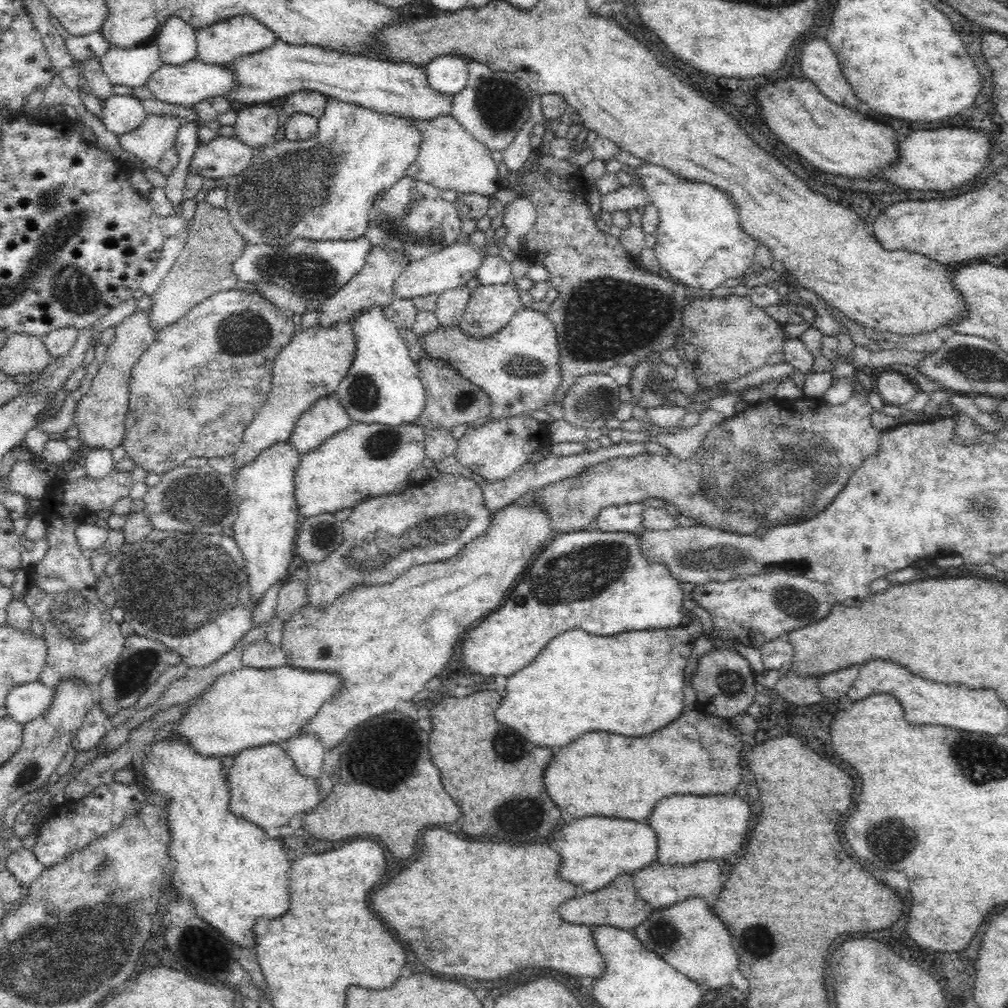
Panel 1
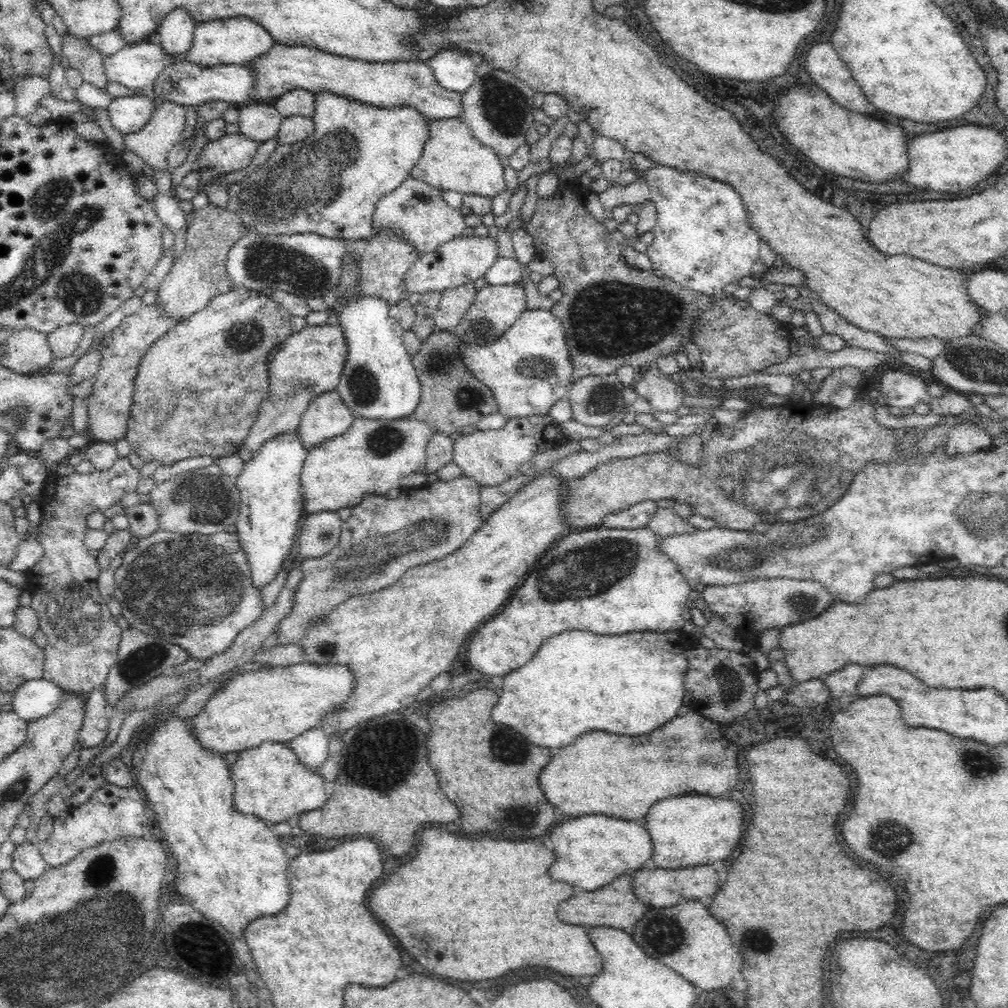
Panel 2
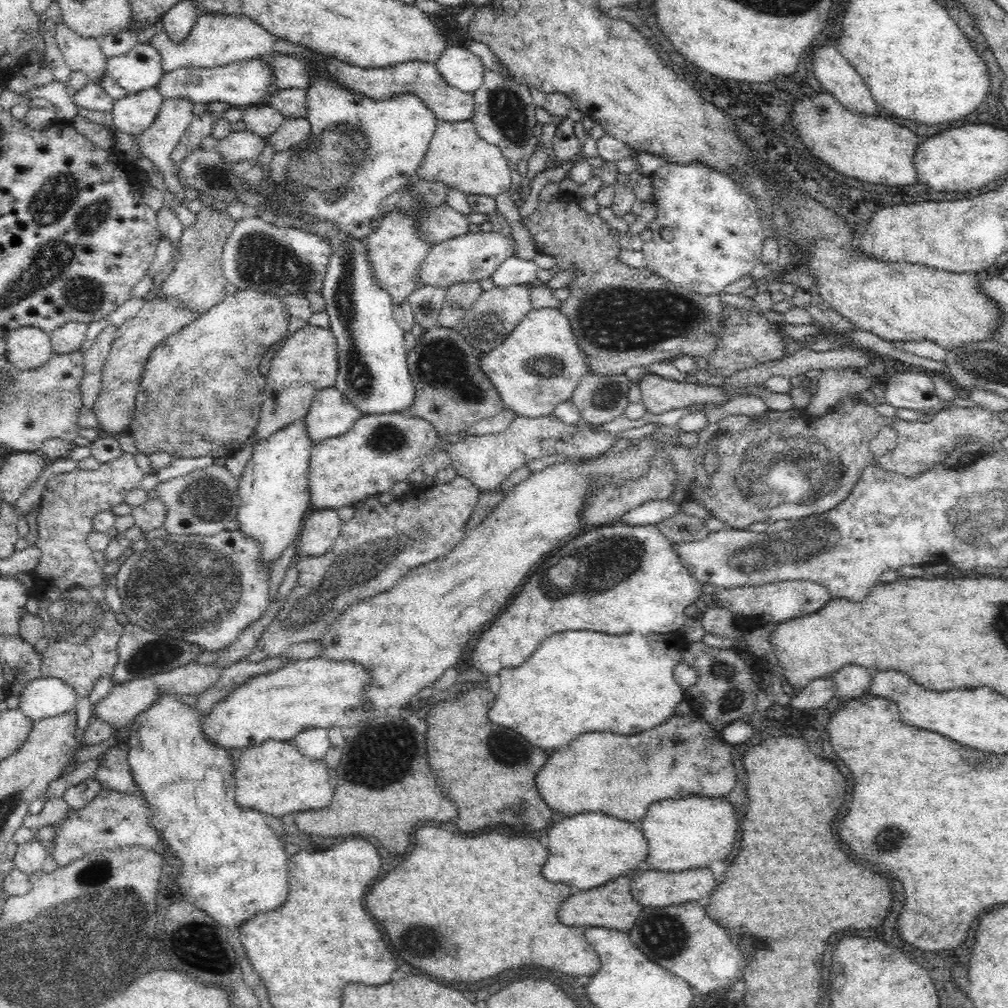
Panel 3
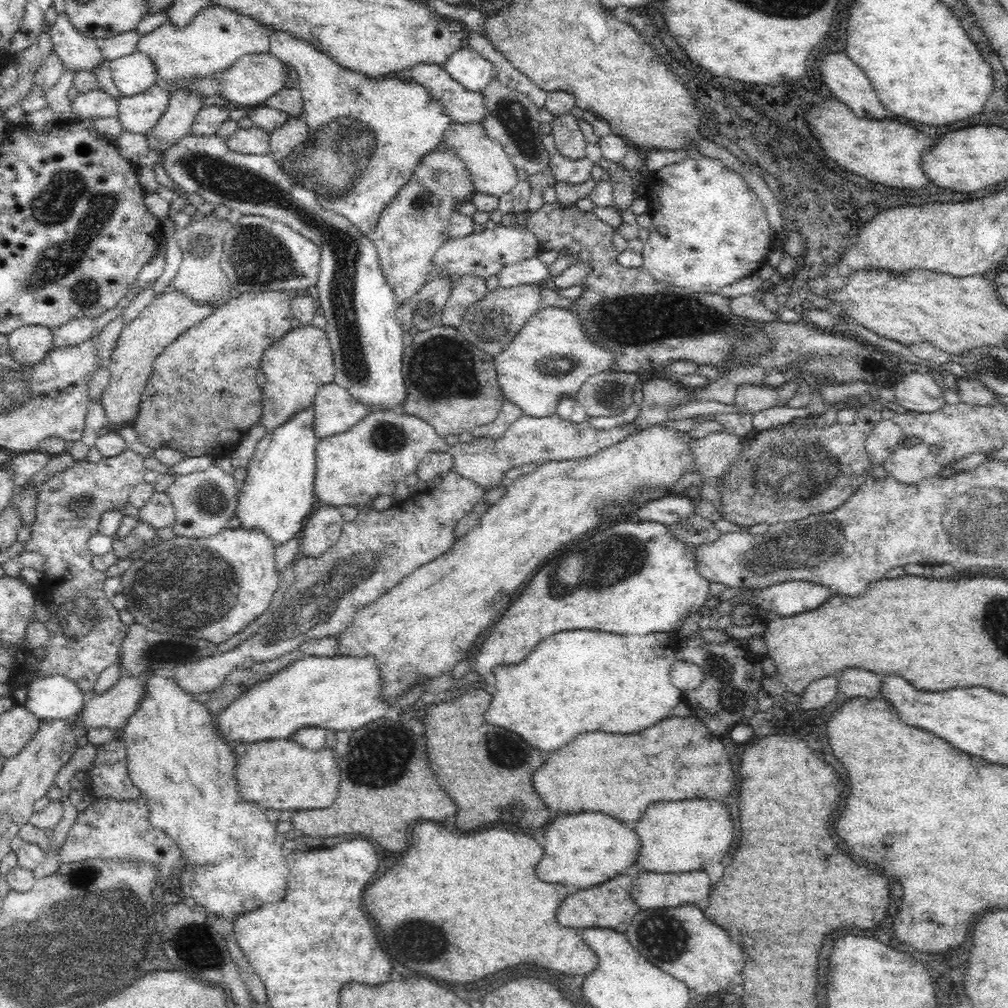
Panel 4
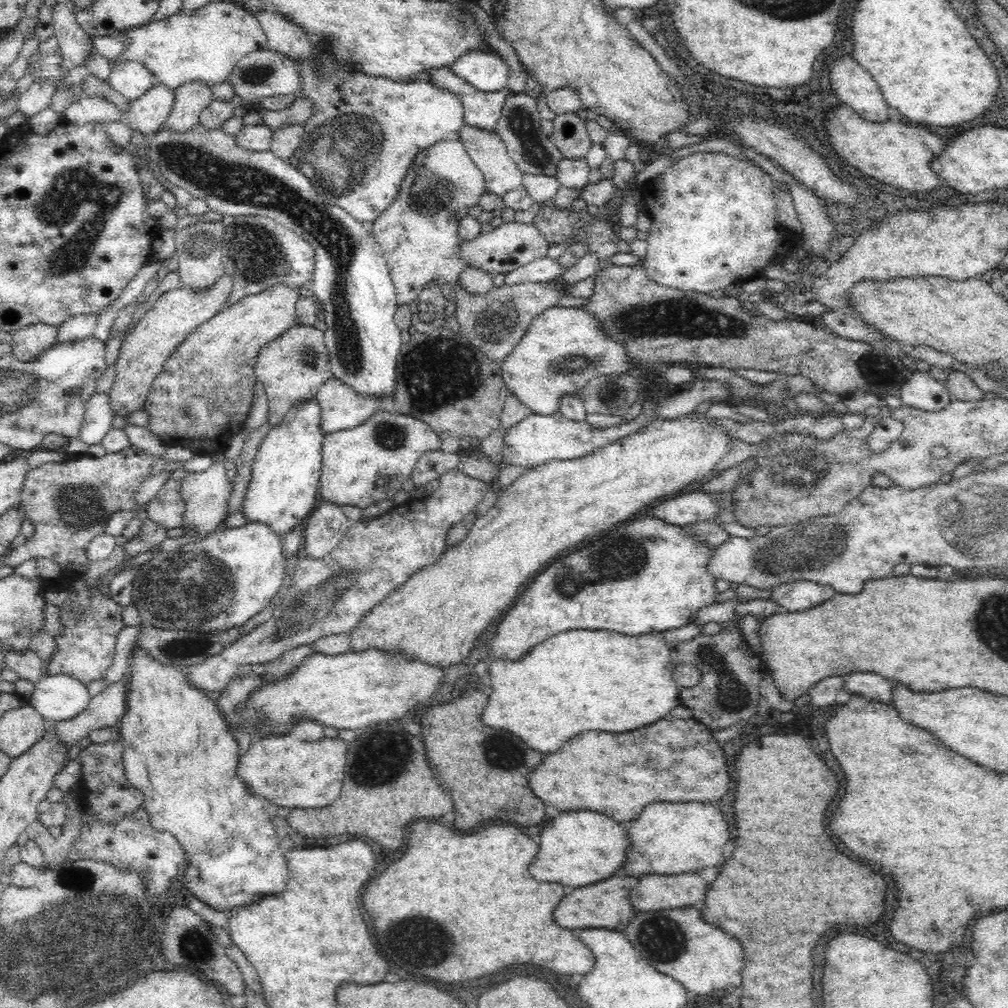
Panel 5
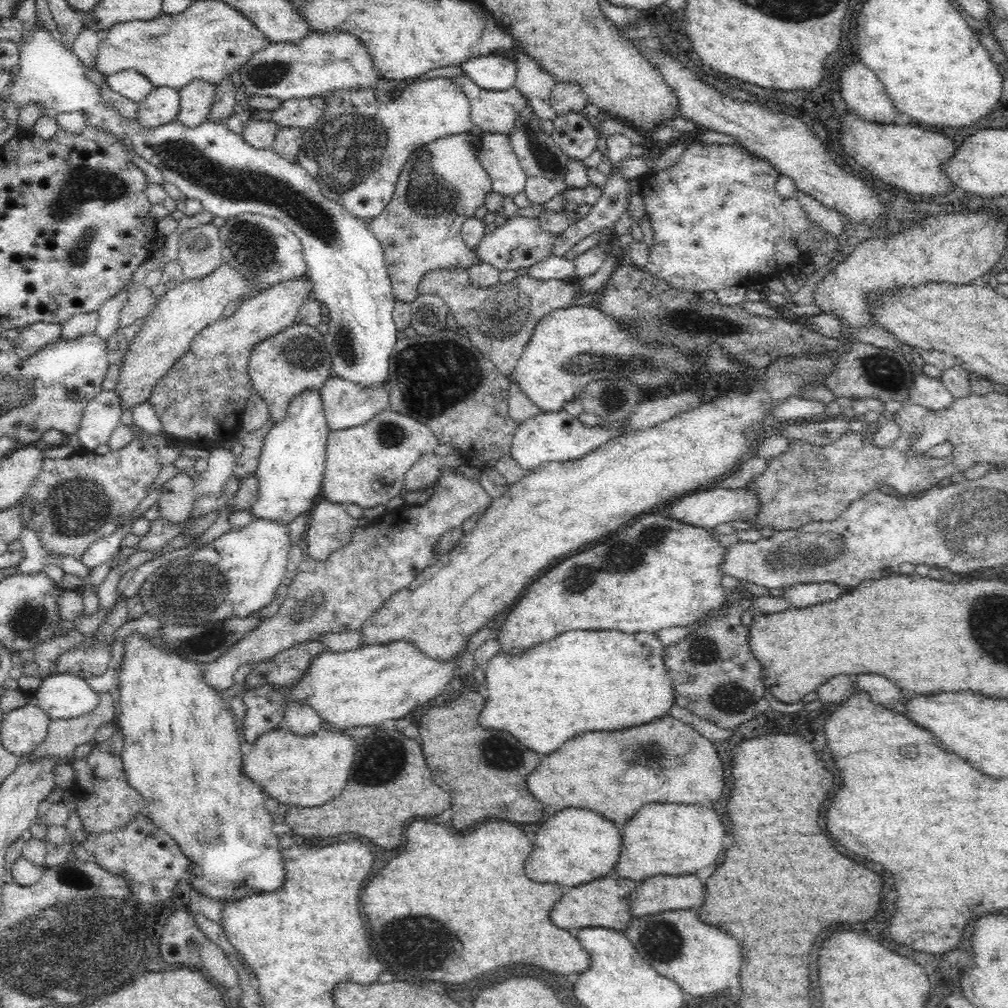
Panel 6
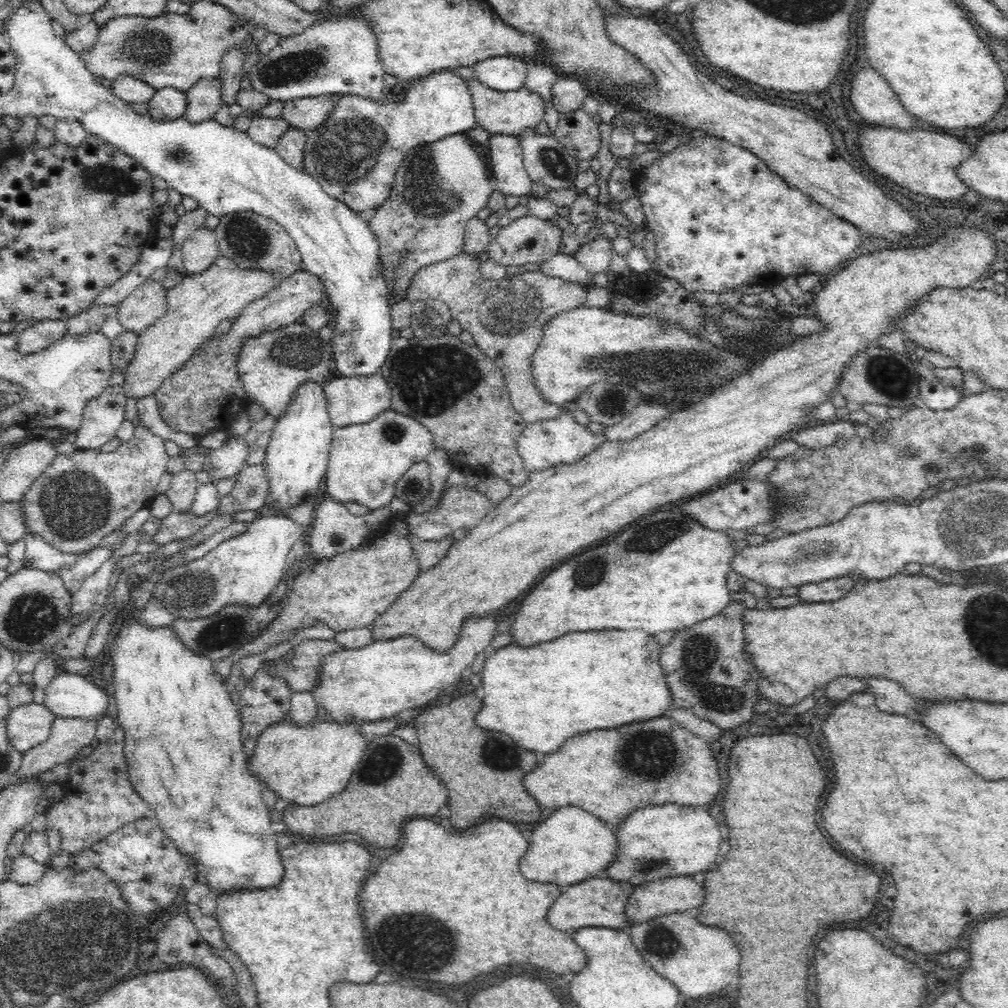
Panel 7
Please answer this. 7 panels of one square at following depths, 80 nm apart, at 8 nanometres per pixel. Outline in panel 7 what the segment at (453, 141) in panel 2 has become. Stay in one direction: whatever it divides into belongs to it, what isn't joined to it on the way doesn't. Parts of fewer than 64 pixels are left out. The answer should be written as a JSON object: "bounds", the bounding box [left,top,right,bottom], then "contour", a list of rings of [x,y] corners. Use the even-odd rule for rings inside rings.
{"bounds":[490,135,532,196],"contour":[[[509,135],[490,136],[490,164],[496,178],[496,191],[505,195],[530,196],[532,179],[524,167],[520,139]]]}

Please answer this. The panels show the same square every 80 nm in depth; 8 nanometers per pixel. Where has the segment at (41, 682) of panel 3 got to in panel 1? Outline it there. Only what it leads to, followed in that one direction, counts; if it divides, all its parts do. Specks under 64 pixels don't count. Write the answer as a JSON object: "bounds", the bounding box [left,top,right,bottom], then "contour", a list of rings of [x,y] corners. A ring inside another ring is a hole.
{"bounds":[6,680,54,724],"contour":[[[39,680],[13,686],[6,697],[8,715],[20,724],[26,724],[47,712],[54,698],[54,689]]]}

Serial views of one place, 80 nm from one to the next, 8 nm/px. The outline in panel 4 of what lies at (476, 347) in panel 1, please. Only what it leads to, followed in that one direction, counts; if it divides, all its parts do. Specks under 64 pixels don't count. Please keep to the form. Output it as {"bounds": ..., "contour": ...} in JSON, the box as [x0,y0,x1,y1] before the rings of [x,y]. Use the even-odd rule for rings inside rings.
{"bounds":[494,307,613,417],"contour":[[[542,307],[518,331],[513,341],[494,357],[498,383],[505,400],[517,404],[534,417],[550,416],[562,396],[575,397],[582,384],[613,367],[613,352],[596,344],[585,331],[578,315],[569,308]]]}

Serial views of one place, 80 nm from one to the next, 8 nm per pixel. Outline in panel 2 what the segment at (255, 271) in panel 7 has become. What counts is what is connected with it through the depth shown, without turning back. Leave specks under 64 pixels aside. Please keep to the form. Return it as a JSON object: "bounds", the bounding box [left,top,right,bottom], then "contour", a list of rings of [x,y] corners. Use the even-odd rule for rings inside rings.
{"bounds":[84,301,182,442],"contour":[[[156,301],[150,305],[142,304],[134,314],[127,316],[110,332],[110,344],[102,355],[98,373],[94,377],[96,382],[93,395],[84,403],[89,416],[86,430],[89,441],[115,442],[118,438],[125,438],[142,357],[156,340],[176,327],[180,321],[182,318],[168,316]]]}

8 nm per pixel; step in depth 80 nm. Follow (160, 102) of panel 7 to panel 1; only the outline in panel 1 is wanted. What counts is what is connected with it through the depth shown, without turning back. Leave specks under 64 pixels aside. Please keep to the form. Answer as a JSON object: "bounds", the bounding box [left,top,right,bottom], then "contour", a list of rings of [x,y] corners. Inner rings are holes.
{"bounds":[104,94,148,135],"contour":[[[134,94],[110,96],[104,100],[104,127],[114,135],[124,135],[133,132],[146,120],[148,113],[140,98]]]}

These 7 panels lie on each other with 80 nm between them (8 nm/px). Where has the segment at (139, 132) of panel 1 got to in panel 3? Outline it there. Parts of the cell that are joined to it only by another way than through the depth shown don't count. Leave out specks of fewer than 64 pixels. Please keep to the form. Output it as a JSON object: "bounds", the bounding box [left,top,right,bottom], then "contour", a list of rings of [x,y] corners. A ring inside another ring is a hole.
{"bounds":[136,98,194,205],"contour":[[[168,98],[165,100],[164,104],[162,104],[162,108],[160,108],[160,112],[158,112],[158,118],[154,120],[154,124],[145,132],[136,135],[136,143],[138,143],[142,155],[156,165],[156,169],[160,170],[160,173],[162,173],[167,190],[174,194],[176,202],[183,205],[186,205],[189,200],[185,198],[184,186],[180,184],[178,178],[175,176],[171,155],[172,151],[180,144],[182,136],[186,134],[186,130],[188,130],[188,126],[190,126],[193,116],[194,103],[188,101],[188,98]]]}

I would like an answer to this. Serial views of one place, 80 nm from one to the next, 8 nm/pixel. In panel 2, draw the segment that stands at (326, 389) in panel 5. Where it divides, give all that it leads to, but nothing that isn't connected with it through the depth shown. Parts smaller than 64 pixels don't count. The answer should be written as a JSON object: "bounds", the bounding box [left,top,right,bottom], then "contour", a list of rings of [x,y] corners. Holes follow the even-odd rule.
{"bounds":[297,389,356,448],"contour":[[[336,389],[318,394],[307,406],[297,431],[306,448],[344,434],[356,418]]]}

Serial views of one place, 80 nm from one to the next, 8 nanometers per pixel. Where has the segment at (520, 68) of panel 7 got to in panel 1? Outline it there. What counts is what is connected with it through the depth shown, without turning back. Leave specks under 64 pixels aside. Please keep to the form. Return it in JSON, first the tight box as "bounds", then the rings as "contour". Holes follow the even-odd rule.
{"bounds":[425,54,469,95],"contour":[[[444,54],[425,65],[429,85],[442,94],[456,95],[467,83],[469,59],[458,54]]]}

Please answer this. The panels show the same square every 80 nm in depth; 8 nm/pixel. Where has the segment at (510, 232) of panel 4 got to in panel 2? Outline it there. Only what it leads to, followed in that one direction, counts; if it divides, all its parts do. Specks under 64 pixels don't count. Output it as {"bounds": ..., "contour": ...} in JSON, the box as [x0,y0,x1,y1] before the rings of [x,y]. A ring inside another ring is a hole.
{"bounds":[405,235,500,292],"contour":[[[487,235],[484,238],[478,236],[460,236],[455,240],[450,240],[442,244],[432,252],[424,253],[410,267],[405,274],[405,290],[410,292],[432,292],[439,290],[442,292],[448,288],[474,283],[488,272],[488,269],[500,257],[498,253],[499,244],[496,238]]]}

